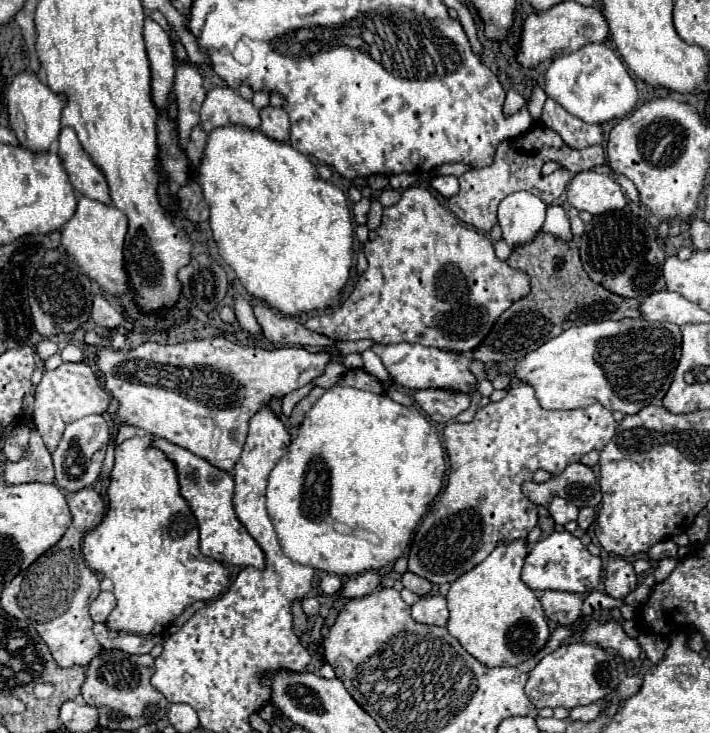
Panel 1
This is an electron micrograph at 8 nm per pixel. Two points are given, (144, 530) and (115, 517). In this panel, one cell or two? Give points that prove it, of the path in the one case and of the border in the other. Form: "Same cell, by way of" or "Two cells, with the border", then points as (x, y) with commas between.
Same cell, by way of (129, 522)

